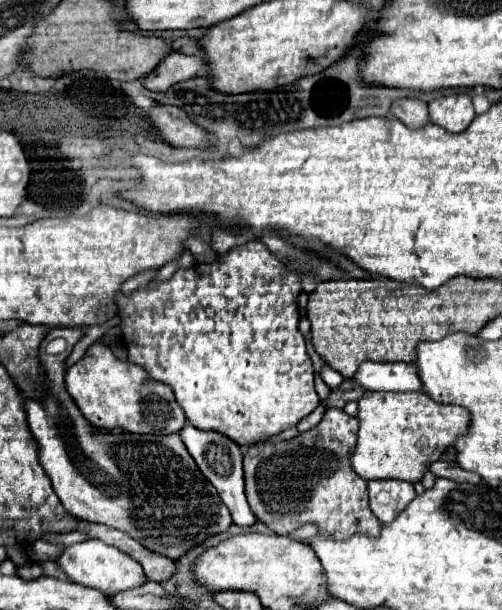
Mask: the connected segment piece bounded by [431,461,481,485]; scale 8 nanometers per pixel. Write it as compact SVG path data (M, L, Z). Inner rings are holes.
M437 461L431 465L431 473L435 477L445 477L445 479L451 479L455 483L481 483L481 477L477 477L477 473L471 473L471 471L465 471L461 469L457 463L447 463L447 461Z

